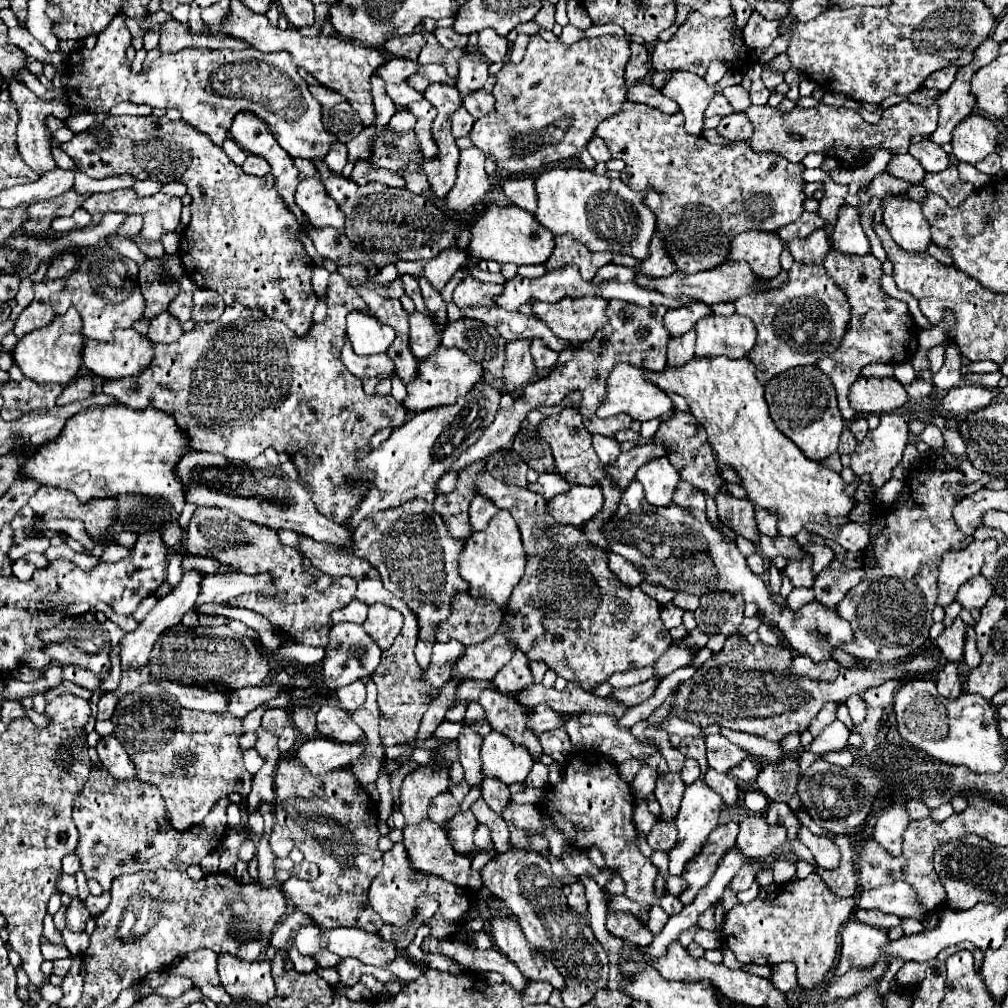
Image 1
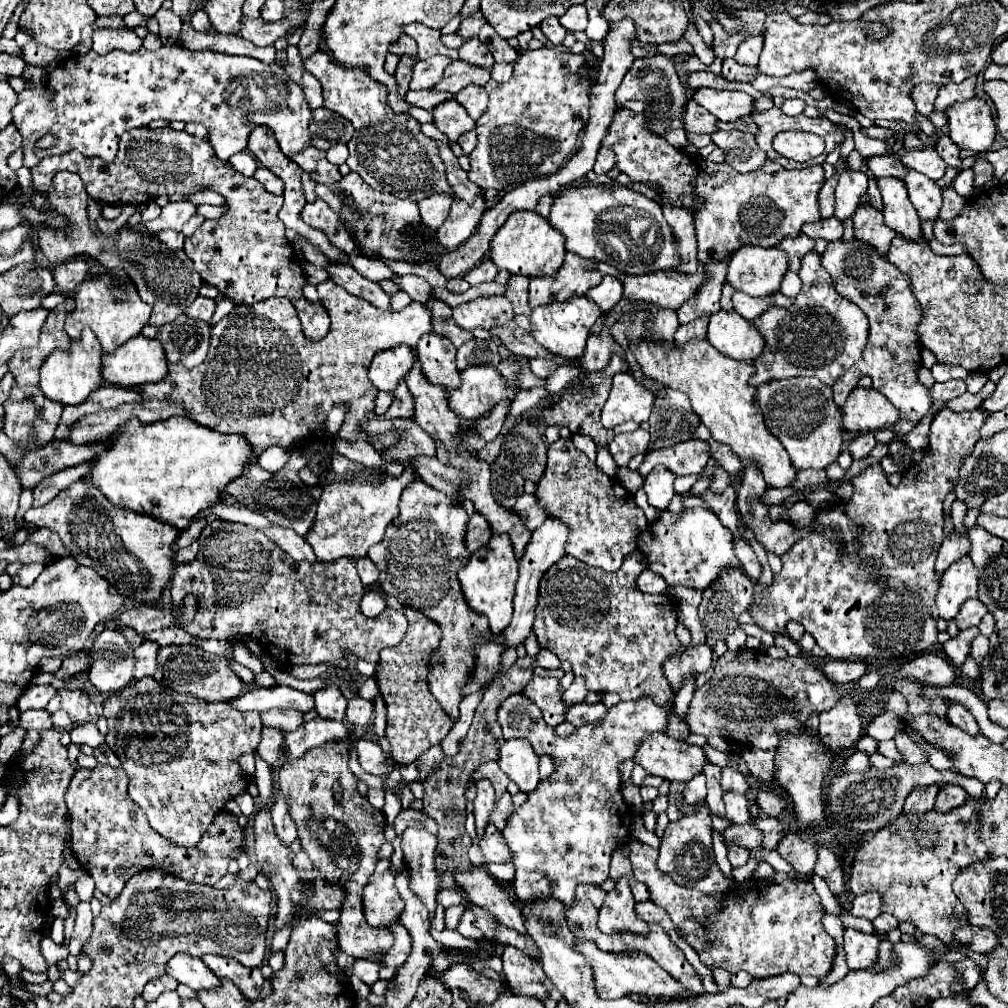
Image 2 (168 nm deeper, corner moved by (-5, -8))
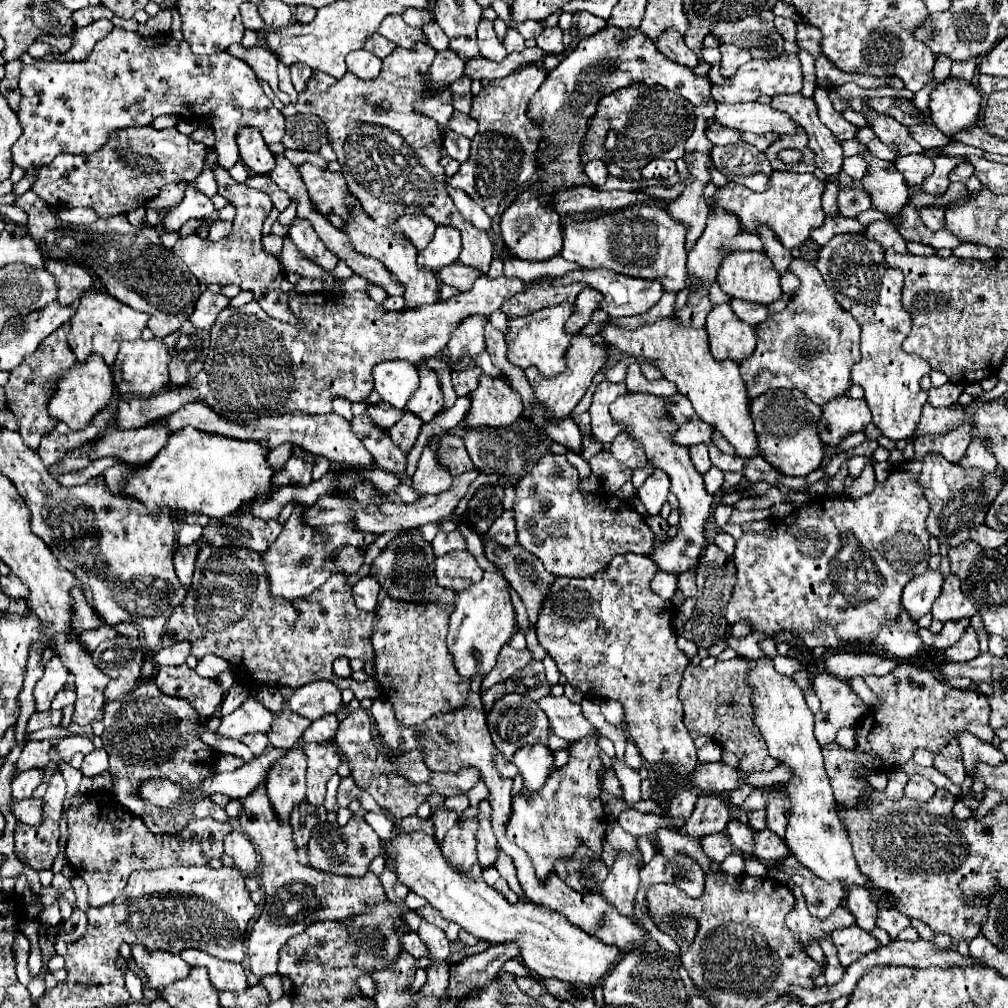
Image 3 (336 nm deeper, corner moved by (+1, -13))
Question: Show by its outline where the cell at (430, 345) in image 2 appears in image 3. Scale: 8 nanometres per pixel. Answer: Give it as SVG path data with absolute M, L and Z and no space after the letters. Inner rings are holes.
M424 362L418 364L420 372L420 388L410 396L406 408L408 412L416 414L424 424L428 424L440 410L440 384L436 384L436 376L424 368Z

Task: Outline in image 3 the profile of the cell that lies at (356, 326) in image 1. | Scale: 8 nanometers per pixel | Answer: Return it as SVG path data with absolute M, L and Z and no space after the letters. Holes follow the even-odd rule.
M406 360L380 362L376 364L372 376L374 376L374 388L380 394L380 398L394 408L404 408L408 398L420 386L416 366L408 364Z

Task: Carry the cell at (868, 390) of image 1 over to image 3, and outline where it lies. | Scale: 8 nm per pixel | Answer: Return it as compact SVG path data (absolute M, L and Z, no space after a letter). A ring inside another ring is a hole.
M840 396L822 406L822 416L818 420L818 436L822 444L838 446L848 434L864 430L864 426L870 422L872 416L866 400Z

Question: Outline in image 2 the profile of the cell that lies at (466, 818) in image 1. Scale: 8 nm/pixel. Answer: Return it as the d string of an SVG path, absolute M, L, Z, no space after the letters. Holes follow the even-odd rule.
M488 823L486 829L484 829L480 849L482 849L486 861L492 861L492 863L510 861L510 853L506 851L506 841L502 839L500 831L492 823Z

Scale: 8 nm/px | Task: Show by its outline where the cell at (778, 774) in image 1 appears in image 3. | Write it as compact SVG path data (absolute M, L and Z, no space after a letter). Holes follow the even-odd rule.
M756 810L756 812L748 812L748 824L760 832L766 828L766 810Z

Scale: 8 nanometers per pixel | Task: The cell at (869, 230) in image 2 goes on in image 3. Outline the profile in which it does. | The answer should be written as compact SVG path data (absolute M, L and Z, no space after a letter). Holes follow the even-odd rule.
M884 220L884 222L872 222L870 226L866 226L866 234L868 240L876 240L884 250L886 248L894 248L896 252L908 252L906 248L906 240L900 236L898 228Z

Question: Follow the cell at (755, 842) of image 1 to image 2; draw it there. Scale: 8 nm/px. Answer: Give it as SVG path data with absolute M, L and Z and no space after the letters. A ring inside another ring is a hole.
M728 845L728 861L732 863L732 867L740 867L746 865L746 861L750 859L750 851L746 847L738 847L738 845Z

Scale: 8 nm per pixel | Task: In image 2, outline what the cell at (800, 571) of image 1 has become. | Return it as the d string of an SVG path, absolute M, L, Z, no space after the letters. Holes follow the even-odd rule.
M942 409L930 427L930 447L918 465L906 469L906 477L902 477L898 487L888 483L880 463L872 463L852 477L852 499L848 503L836 503L834 509L818 513L814 519L814 525L832 525L836 529L834 539L828 541L818 529L816 533L796 541L790 553L782 557L782 571L774 575L772 591L754 589L756 597L750 613L756 623L772 633L784 633L788 619L794 619L804 625L804 629L832 659L840 661L894 659L922 653L932 647L938 637L938 609L934 597L940 583L934 563L944 535L944 497L960 479L962 461L972 453L974 443L980 439L980 429L986 417L988 413L982 409L962 413Z

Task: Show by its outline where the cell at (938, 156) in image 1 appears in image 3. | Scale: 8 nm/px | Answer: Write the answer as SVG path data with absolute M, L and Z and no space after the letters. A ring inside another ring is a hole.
M908 154L894 160L896 170L904 174L906 184L918 186L926 176L932 174L932 160L926 154Z

